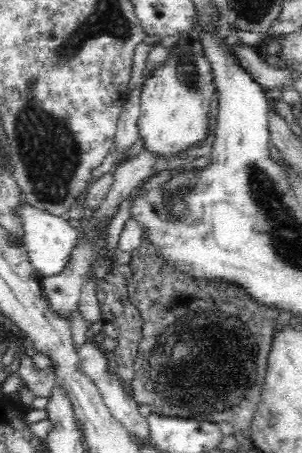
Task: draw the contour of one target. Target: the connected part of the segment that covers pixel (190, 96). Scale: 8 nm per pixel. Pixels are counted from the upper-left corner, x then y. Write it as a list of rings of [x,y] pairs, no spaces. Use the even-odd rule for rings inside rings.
[[[182,48],[176,56],[154,72],[144,84],[140,100],[140,117],[136,127],[138,138],[144,142],[144,149],[154,160],[170,163],[191,155],[210,134],[210,103],[216,88],[215,70],[206,57],[198,56],[189,48]]]

